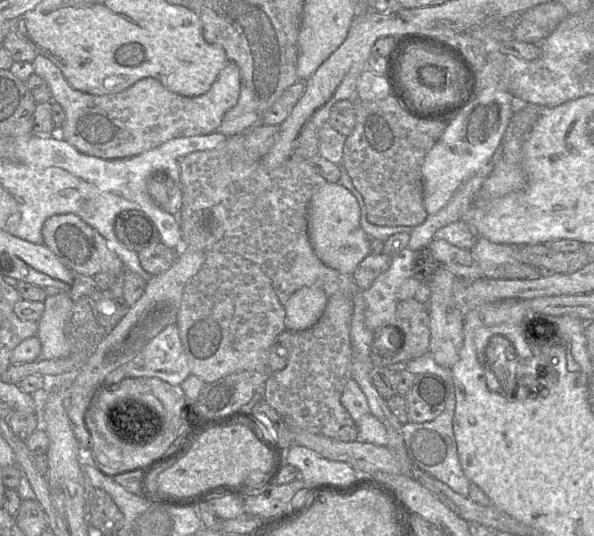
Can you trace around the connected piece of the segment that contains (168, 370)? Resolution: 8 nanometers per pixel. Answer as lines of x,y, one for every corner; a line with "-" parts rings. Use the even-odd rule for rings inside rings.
176,323
165,327
123,365
126,377
156,377
171,385
181,385
192,374

